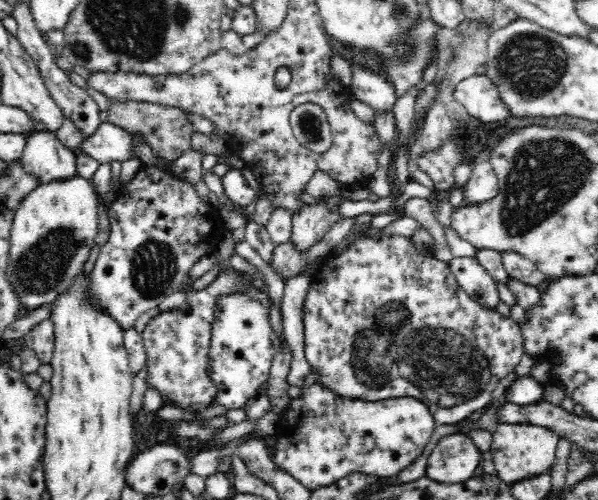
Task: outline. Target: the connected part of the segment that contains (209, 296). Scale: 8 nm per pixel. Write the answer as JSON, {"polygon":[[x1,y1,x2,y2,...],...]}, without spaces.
{"polygon":[[229,267,220,271,208,286,200,290,186,290,182,306,171,311,159,312,142,330,142,341,146,350,147,388,160,393,162,404,180,404,184,410,200,412,206,410,218,397,219,387,211,377,212,325,218,319,220,300,230,296,248,296,255,289,254,279]]}

